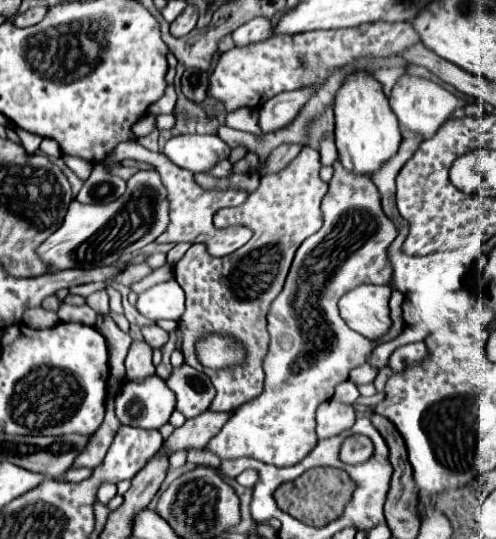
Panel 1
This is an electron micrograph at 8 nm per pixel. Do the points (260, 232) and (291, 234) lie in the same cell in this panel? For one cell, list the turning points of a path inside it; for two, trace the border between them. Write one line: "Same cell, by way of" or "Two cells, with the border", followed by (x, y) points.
Same cell, by way of (274, 233)

